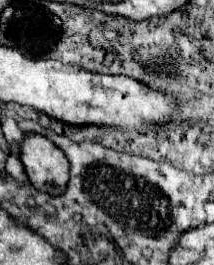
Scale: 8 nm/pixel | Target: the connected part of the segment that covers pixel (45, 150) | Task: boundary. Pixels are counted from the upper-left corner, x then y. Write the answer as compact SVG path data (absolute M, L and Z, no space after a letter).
M27 132L21 142L21 162L31 184L47 192L63 192L67 186L69 164L63 152L43 134Z

